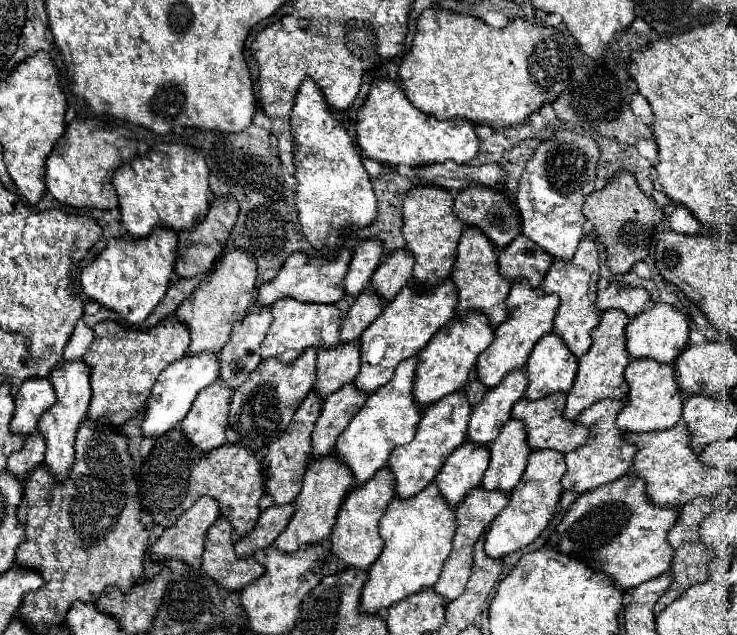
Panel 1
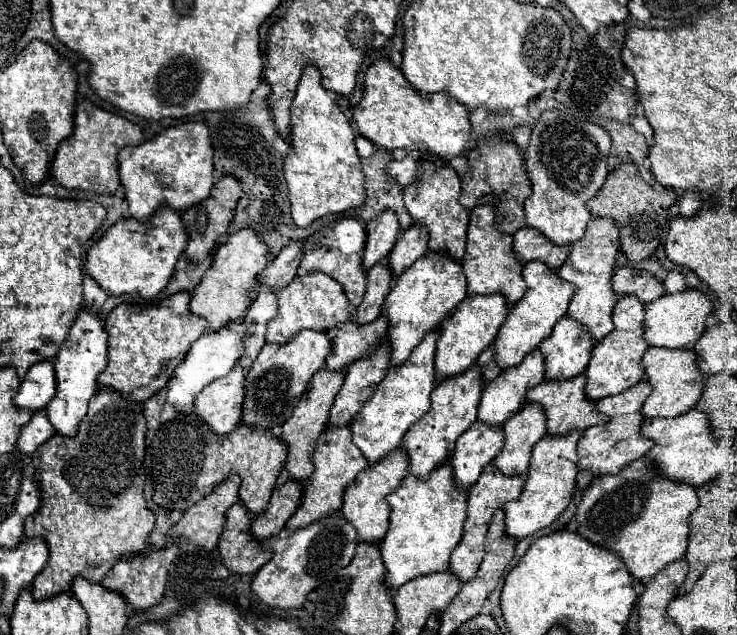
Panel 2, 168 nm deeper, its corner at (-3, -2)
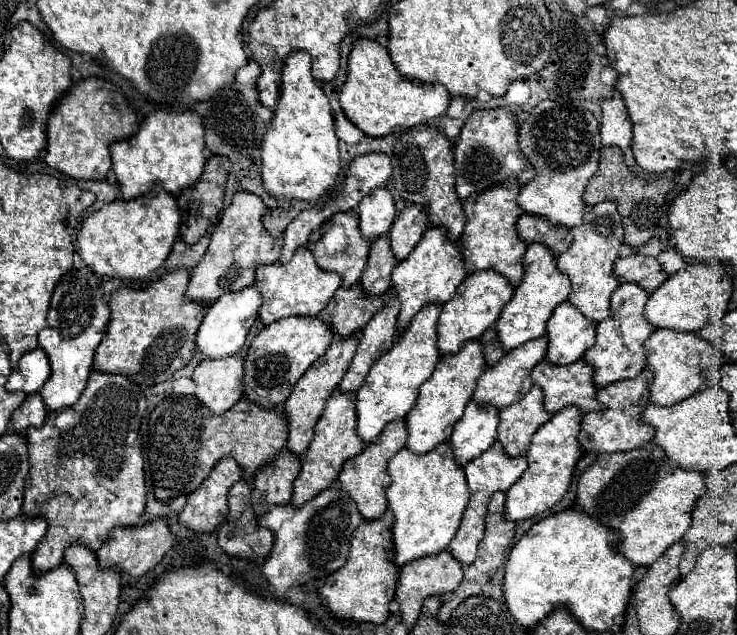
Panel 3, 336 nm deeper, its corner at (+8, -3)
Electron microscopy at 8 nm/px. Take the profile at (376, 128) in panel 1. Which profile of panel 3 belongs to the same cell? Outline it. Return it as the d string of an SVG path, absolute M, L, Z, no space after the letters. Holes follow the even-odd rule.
M360 39L354 43L354 49L350 51L350 69L348 69L348 77L346 83L340 91L340 105L344 115L368 137L384 137L384 135L392 135L392 133L400 133L418 125L424 125L436 117L446 115L448 105L450 105L450 95L442 85L426 85L426 83L416 83L410 79L404 79L394 63L390 61L388 51L378 45L376 41L368 41L368 39Z

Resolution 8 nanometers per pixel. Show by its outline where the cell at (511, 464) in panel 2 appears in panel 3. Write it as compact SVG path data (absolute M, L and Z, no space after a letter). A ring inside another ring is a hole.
M532 387L518 403L500 411L498 443L508 457L522 457L530 445L534 431L550 419L544 411L540 387Z

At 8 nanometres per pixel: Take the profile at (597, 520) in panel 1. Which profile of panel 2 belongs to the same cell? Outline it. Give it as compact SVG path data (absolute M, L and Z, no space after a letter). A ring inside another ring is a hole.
M647 456L617 474L595 476L577 506L577 532L589 542L617 550L637 580L653 578L663 566L685 556L689 516L699 506L693 486L667 480Z

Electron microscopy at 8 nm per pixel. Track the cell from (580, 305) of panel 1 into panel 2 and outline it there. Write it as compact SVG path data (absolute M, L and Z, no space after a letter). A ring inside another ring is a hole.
M595 216L587 226L585 236L571 246L567 262L557 270L559 278L573 282L577 286L577 292L569 302L567 314L573 316L575 320L579 320L591 332L595 342L599 342L601 338L605 338L613 330L611 312L613 312L613 306L617 304L619 298L613 292L611 276L615 270L615 258L619 254L619 246L621 246L621 240L619 240L617 222L607 216L603 216L603 218Z

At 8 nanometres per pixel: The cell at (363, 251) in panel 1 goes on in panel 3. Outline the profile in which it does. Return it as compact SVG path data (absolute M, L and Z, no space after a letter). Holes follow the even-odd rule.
M382 187L366 195L360 201L358 211L360 211L360 231L368 241L374 241L380 235L386 235L396 217L392 195Z

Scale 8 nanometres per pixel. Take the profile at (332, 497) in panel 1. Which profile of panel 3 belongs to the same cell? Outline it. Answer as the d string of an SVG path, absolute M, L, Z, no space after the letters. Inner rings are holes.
M338 389L332 393L332 397L326 401L326 409L322 417L318 419L314 427L314 439L304 455L302 469L298 479L294 481L294 495L292 495L292 507L302 507L310 499L316 497L316 493L332 487L332 483L338 479L338 473L342 469L342 463L348 459L354 459L362 453L364 443L356 435L356 405L354 405L354 393L340 393Z

